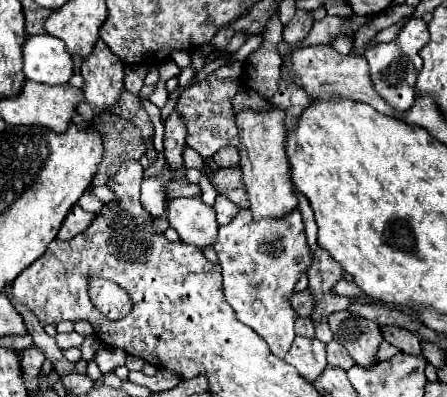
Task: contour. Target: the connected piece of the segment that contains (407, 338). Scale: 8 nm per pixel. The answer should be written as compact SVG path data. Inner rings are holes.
M381 326L381 332L383 332L383 336L385 336L387 342L395 344L403 352L417 354L417 356L421 356L427 362L427 358L421 352L421 344L419 344L419 340L417 340L417 336L413 332L405 330L405 328L399 328L399 326Z

